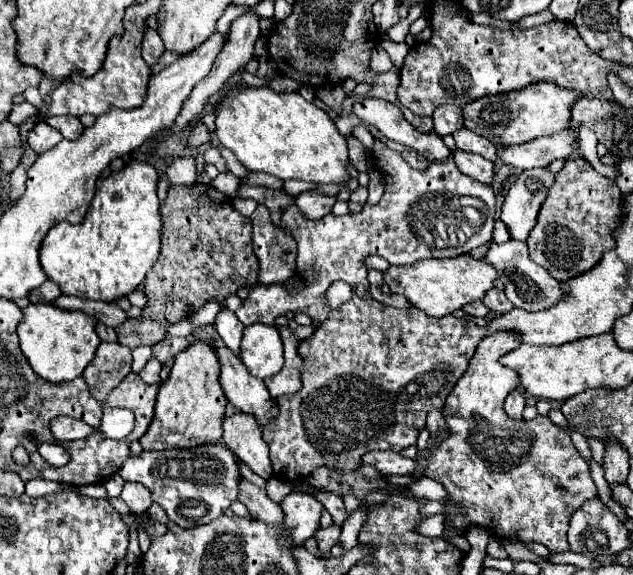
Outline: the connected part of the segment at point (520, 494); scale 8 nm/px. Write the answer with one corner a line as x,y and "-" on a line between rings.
495,332
481,340
479,350
471,358
467,372
459,378
459,382
445,400
443,414
447,424
447,438
443,438
443,442
439,442
431,450
423,476
437,480
447,490
445,526
453,528
459,536
465,536
471,526
481,526
491,532
495,528
495,536
499,540
521,540
523,544
539,542
551,552
565,552
569,550
569,520
573,512
583,506
583,502
597,498
597,488
593,484
589,464
579,456
567,430
553,424
549,416
537,416
527,422
509,418
505,414
505,397
516,389
520,382
517,373
499,364
499,358
515,350
517,346
519,336
515,336
515,332

